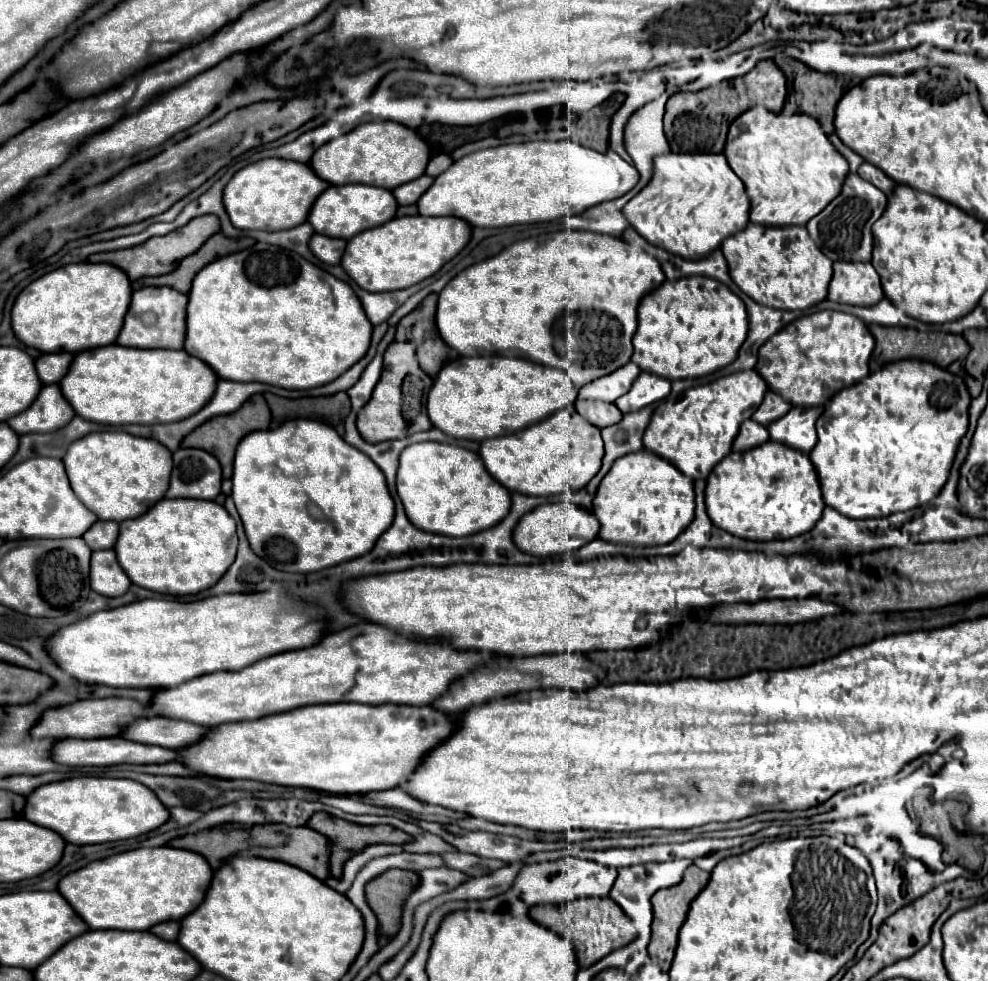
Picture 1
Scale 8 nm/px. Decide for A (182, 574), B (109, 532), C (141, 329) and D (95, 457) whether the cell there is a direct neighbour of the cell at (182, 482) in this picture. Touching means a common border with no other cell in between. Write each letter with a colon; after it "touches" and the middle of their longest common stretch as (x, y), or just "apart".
A: touches (189, 498)
B: apart
C: apart
D: touches (170, 474)

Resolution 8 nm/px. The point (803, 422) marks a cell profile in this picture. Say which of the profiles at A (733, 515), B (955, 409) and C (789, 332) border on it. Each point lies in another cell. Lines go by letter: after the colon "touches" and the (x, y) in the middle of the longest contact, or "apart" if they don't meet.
A: touches (788, 446)
B: touches (816, 430)
C: touches (807, 406)

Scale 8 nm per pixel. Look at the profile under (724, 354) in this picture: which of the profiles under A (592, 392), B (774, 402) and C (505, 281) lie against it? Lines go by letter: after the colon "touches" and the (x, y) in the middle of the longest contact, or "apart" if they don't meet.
A: touches (636, 364)
B: apart
C: touches (636, 317)

